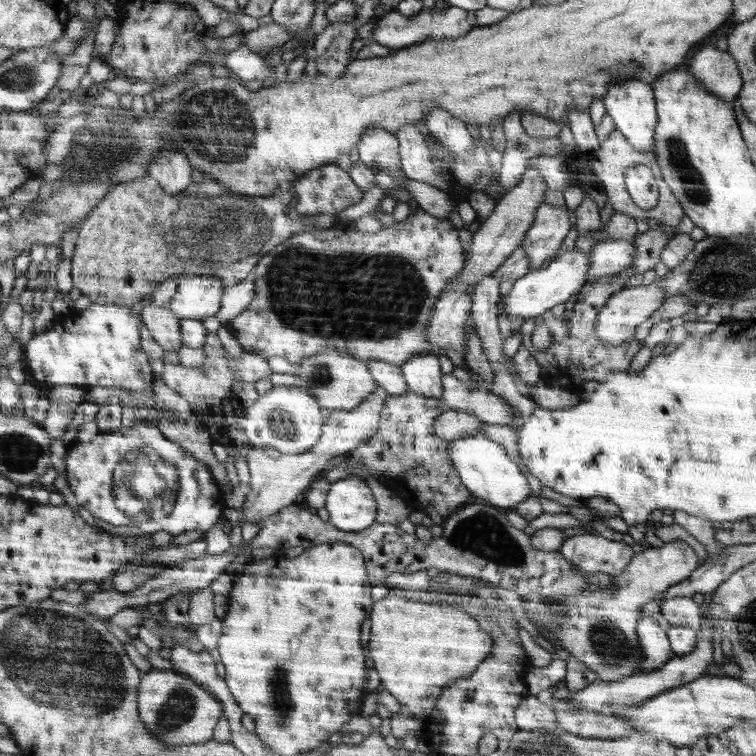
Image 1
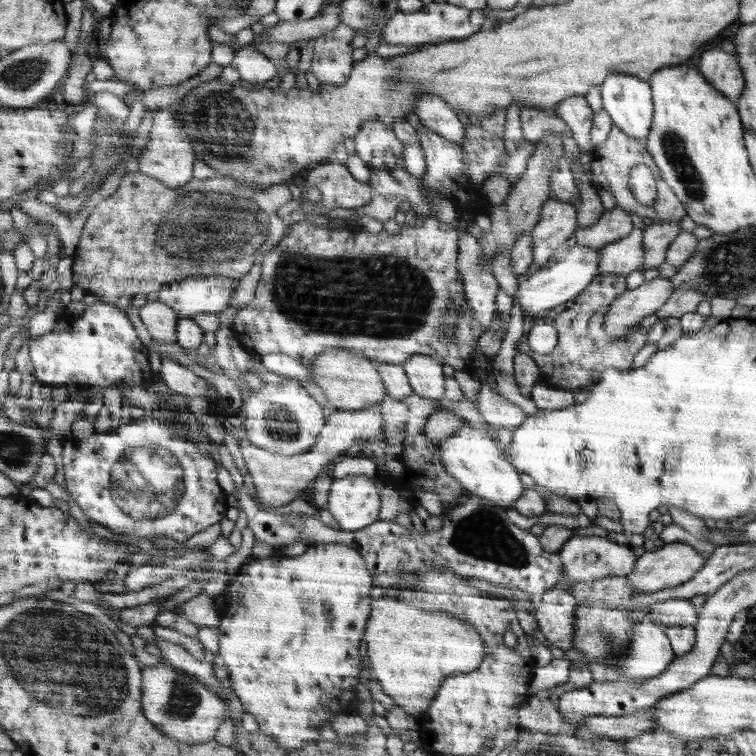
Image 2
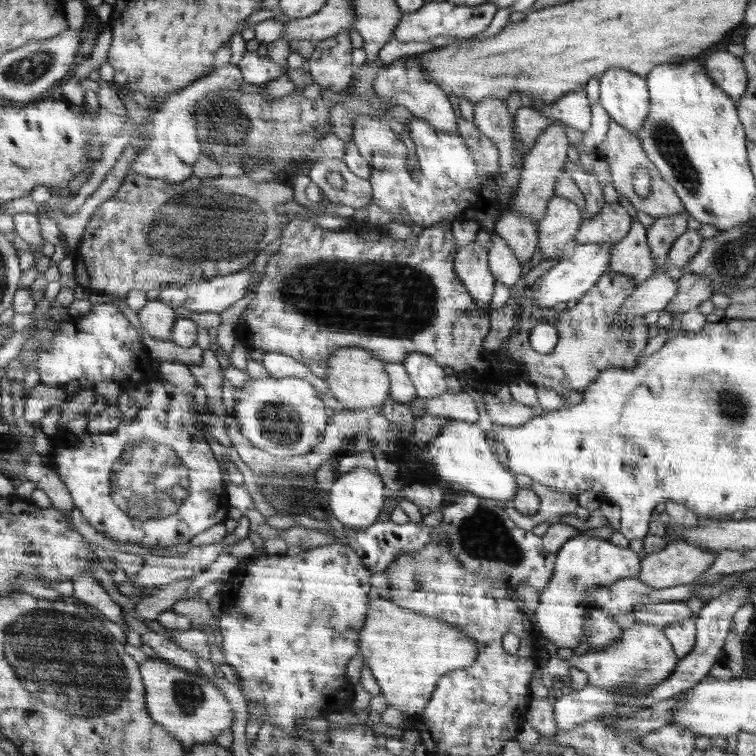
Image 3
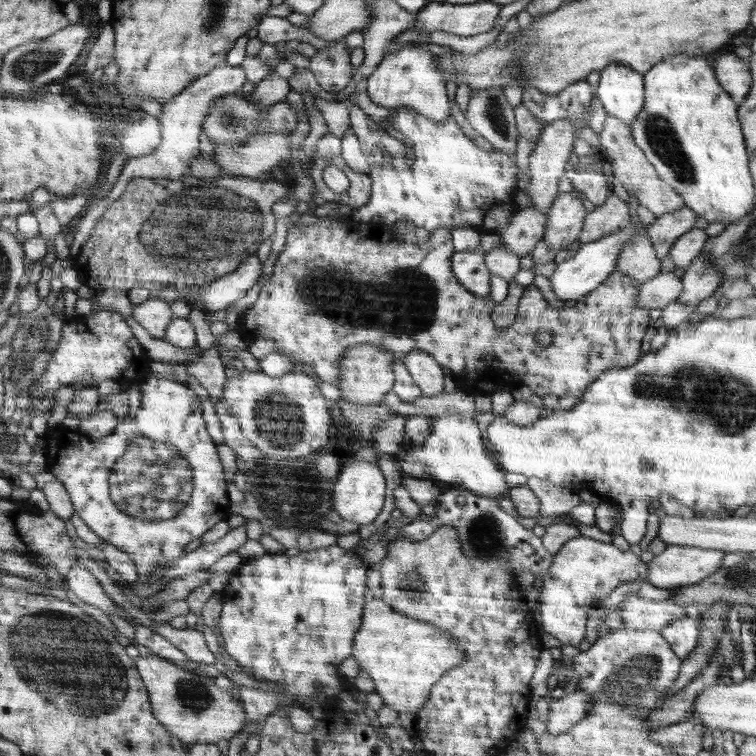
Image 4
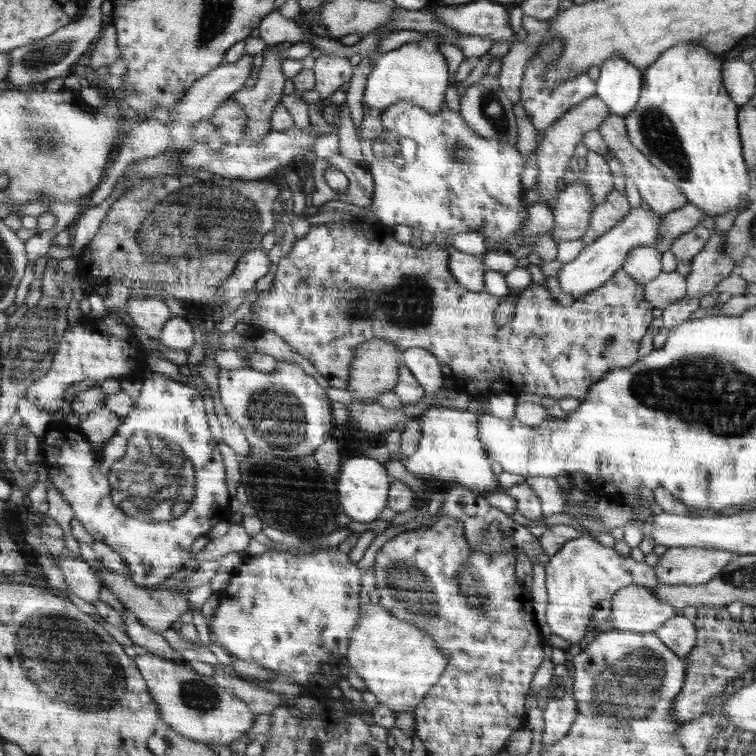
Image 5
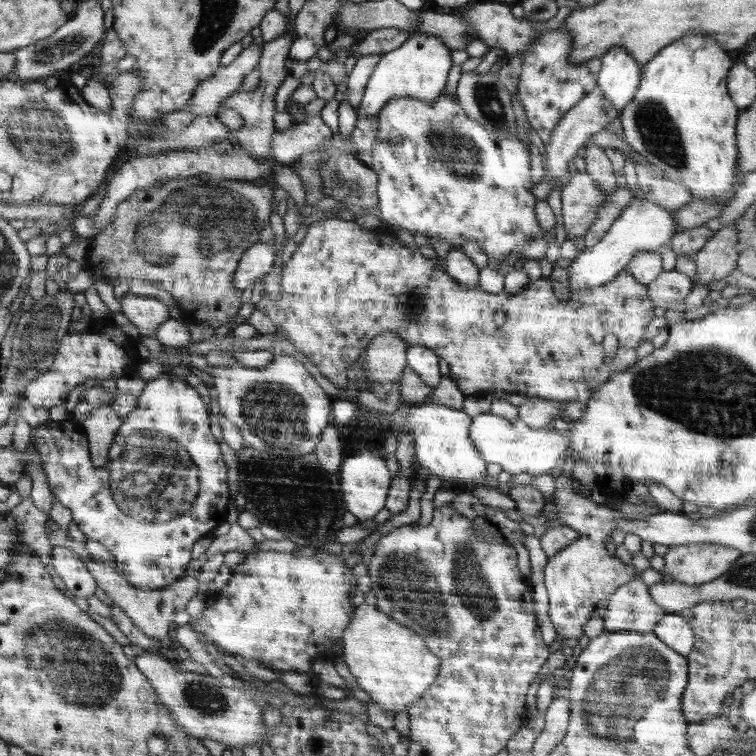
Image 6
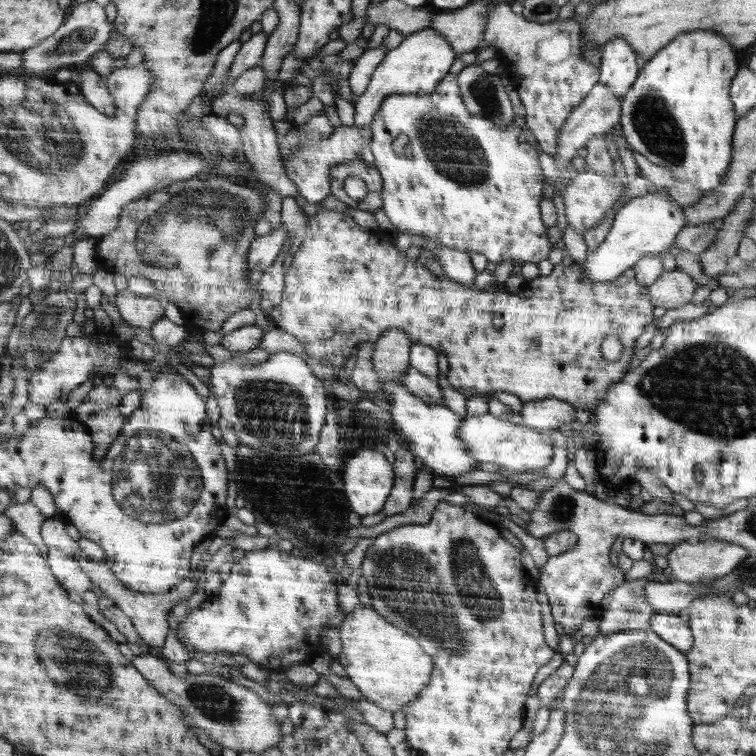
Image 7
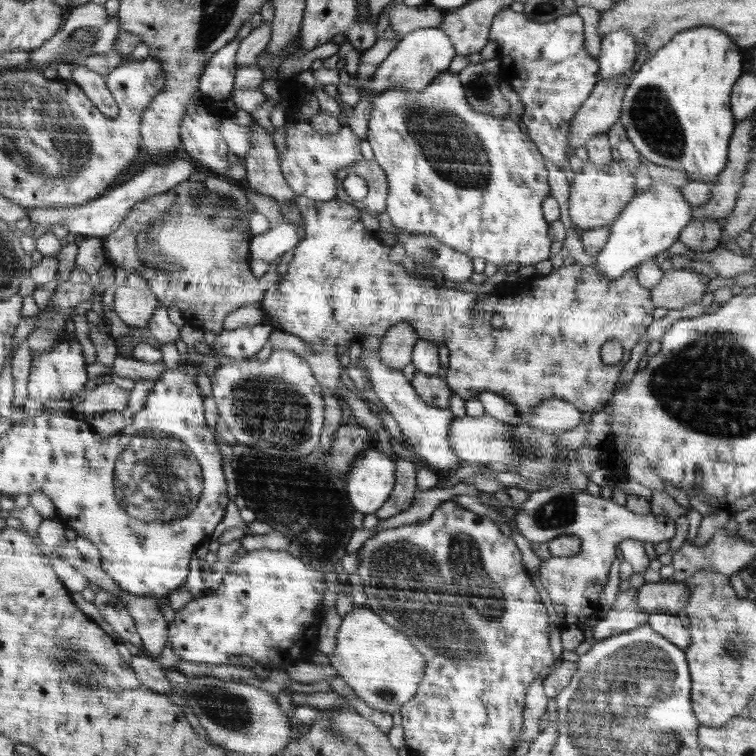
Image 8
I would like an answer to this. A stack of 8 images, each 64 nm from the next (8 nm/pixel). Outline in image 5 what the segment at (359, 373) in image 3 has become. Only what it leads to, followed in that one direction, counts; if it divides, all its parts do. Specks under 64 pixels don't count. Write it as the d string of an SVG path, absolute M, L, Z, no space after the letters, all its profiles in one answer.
M384 338L363 342L356 348L356 358L352 360L350 380L345 389L360 402L376 403L382 392L392 391L398 384L401 364L403 364L403 352L394 342L386 342Z

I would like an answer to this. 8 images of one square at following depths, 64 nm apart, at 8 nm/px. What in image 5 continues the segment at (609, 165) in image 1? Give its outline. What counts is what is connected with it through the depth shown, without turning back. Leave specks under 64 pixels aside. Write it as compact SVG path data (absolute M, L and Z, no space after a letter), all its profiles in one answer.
M608 115L599 128L604 142L606 142L607 150L612 152L622 166L622 177L626 180L632 181L642 200L648 204L655 214L664 215L672 213L673 211L683 209L687 205L687 198L683 192L671 182L666 179L663 174L650 162L650 159L636 147L630 139L630 132L627 130L626 119L616 115Z

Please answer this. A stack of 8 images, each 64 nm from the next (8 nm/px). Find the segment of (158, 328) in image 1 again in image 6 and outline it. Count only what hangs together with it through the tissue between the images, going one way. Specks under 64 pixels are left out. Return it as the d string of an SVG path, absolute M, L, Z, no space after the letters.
M128 292L122 298L122 314L144 334L154 337L156 328L170 317L169 308L154 297Z

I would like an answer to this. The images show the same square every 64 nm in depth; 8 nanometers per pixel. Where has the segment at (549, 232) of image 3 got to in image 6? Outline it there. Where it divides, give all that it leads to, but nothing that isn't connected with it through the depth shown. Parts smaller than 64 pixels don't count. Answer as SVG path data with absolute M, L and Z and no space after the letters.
M586 172L571 176L570 182L561 188L562 226L567 239L583 238L598 217L598 208L606 205L608 195L599 190L599 184Z

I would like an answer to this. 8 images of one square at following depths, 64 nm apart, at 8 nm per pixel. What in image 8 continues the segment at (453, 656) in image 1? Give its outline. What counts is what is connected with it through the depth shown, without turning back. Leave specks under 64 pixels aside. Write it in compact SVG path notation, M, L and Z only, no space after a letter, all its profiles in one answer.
M368 606L356 608L354 612L346 613L338 629L338 644L334 654L328 656L330 665L338 671L337 676L341 677L354 689L354 697L364 700L366 705L390 714L398 712L408 700L414 698L418 693L418 686L422 681L422 674L426 670L426 658L412 646L410 638L398 632L396 628L382 622Z

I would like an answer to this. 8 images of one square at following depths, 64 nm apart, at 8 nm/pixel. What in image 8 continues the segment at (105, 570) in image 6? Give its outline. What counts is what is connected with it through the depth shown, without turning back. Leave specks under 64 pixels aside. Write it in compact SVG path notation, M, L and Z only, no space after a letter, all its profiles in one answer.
M72 541L56 546L56 548L52 548L52 550L58 551L58 553L62 555L62 559L68 560L72 566L76 567L78 572L87 576L87 579L90 582L94 582L102 588L102 590L106 590L106 592L110 592L110 594L114 594L114 596L118 596L118 598L124 602L124 606L126 606L128 614L134 618L136 630L138 631L141 642L143 643L142 650L150 657L158 659L166 645L166 642L168 641L169 622L167 622L162 615L162 606L164 606L164 600L162 600L162 597L142 597L122 589L122 587L120 587L112 577L109 577L108 574L104 572L101 565L92 564L88 559L85 559L82 556L82 553L80 553L80 551L78 551L74 546Z

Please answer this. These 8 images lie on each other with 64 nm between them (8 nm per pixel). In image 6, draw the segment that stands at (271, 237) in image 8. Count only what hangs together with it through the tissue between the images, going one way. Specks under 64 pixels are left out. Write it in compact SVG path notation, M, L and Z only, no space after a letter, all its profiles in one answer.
M260 240L257 245L244 252L239 268L235 274L235 288L243 291L248 286L255 284L258 278L263 278L270 273L275 260L274 241L264 243Z

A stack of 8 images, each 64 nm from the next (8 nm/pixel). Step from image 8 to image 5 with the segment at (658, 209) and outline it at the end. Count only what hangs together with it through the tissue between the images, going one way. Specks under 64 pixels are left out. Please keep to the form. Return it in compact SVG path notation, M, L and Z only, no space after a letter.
M641 207L632 209L631 212L620 220L619 224L612 228L606 235L592 242L589 246L582 248L582 251L571 262L564 263L556 275L558 286L564 294L570 294L573 298L586 293L592 293L600 286L606 284L623 268L624 261L629 254L638 246L653 246L659 241L660 227L663 223L663 215L655 214L655 211L646 212Z

